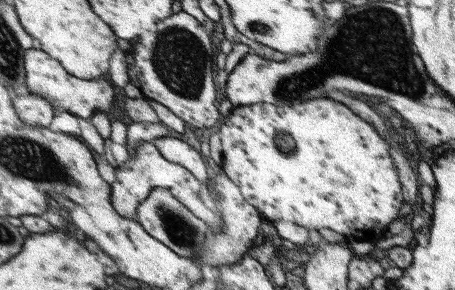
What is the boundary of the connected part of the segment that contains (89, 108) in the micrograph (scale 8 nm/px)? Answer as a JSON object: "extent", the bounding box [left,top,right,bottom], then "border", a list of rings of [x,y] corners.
{"extent":[26,48,116,121],"border":[[[31,48],[26,56],[26,66],[28,66],[28,82],[30,84],[28,90],[34,96],[43,100],[50,100],[50,103],[58,109],[65,109],[74,114],[74,116],[81,117],[86,121],[91,121],[102,112],[112,112],[116,108],[116,88],[114,83],[103,78],[96,80],[88,80],[74,76],[58,59],[54,58],[49,52],[43,48]]]}

